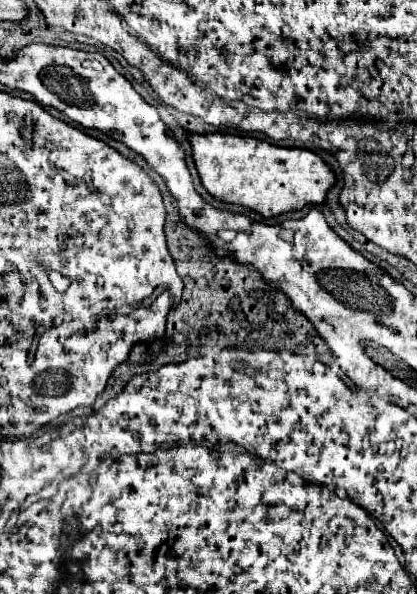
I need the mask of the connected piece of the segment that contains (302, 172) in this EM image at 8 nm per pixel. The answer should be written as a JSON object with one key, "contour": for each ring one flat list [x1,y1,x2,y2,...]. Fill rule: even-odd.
{"contour":[[223,133,189,135,189,141,203,187,213,197,249,207,267,219,289,211,301,211,305,205,325,203,327,193,337,181,333,169,309,149,277,147,253,137]]}

